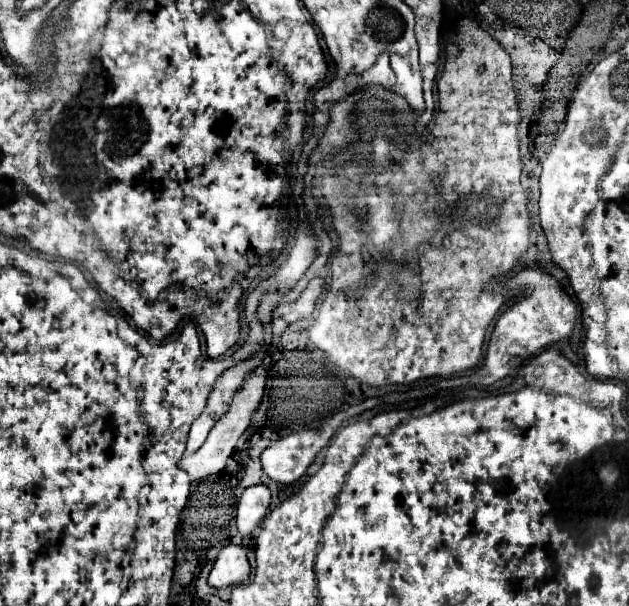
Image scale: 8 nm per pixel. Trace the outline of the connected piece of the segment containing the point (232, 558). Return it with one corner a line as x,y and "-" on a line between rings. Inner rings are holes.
226,545
214,561
208,583
216,589
240,585
250,577
250,563
240,545

